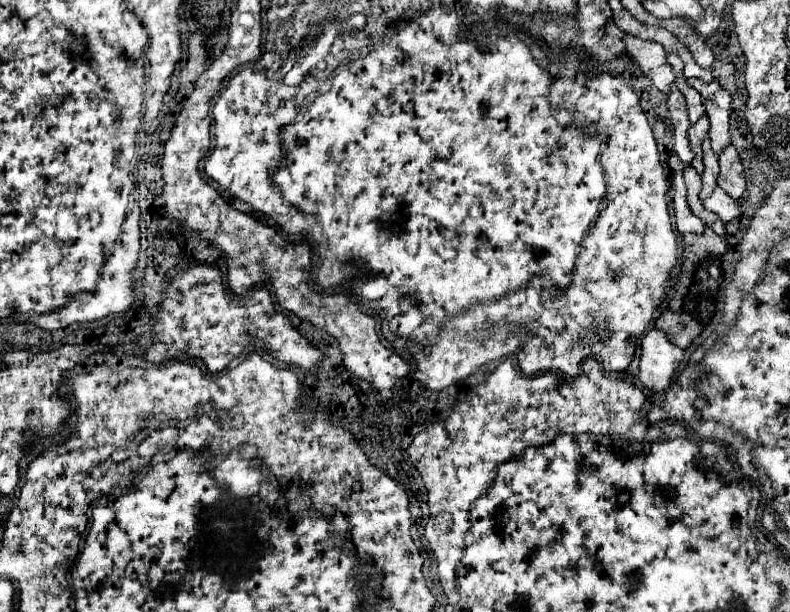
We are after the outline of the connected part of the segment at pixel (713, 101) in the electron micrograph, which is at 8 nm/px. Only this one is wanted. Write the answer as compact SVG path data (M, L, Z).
M687 79L691 87L695 87L701 97L703 105L707 109L707 117L711 121L709 129L709 139L711 139L711 149L721 155L721 149L731 145L729 137L729 113L731 113L731 95L717 83L703 83L701 79Z

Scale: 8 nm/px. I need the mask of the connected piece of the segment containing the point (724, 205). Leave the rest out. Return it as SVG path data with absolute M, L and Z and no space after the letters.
M719 187L711 193L711 197L703 205L705 205L705 209L713 211L715 215L719 215L719 219L723 223L729 223L729 221L733 221L733 219L739 217L739 205L737 205L737 201L731 199L727 193L723 193L723 189L719 189Z

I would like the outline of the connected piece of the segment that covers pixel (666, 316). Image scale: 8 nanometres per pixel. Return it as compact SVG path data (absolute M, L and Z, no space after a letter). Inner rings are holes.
M665 309L661 313L661 317L655 321L655 327L661 329L669 337L669 341L681 349L687 349L691 341L703 331L703 327L693 321L689 313L675 313L671 309Z

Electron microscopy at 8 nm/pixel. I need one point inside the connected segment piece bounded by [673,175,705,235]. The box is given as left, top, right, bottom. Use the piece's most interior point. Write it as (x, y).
(686, 222)

